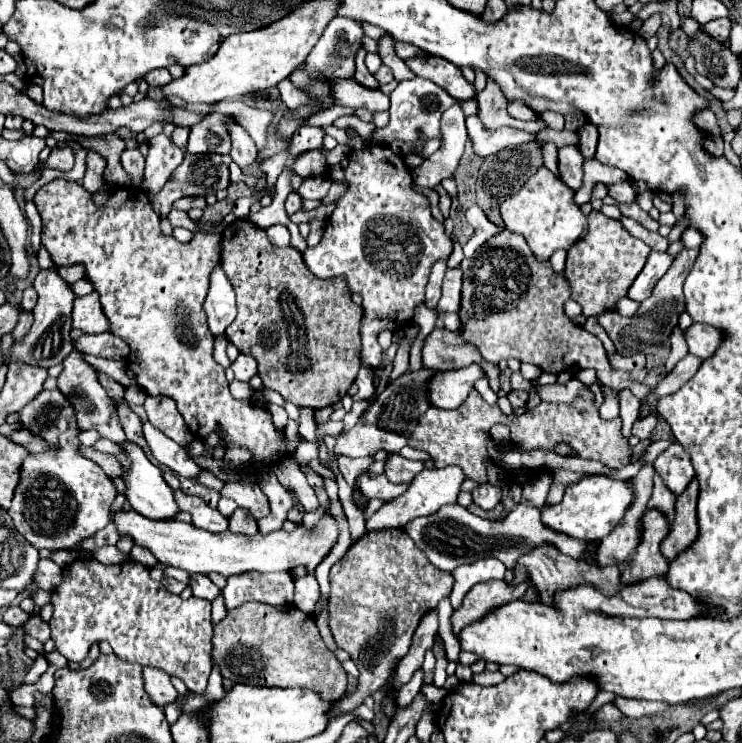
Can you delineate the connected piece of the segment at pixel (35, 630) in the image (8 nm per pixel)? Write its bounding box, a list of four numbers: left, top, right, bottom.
[22,615,50,643]

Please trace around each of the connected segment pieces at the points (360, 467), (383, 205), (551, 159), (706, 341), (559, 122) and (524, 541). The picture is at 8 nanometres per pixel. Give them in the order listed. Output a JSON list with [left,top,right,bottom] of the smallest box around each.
[[338,456,372,487],[304,145,452,369],[542,143,558,175],[684,323,722,359],[540,113,564,131],[404,497,588,571]]

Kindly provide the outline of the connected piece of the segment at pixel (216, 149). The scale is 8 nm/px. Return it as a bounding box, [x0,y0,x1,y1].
[188,113,234,155]

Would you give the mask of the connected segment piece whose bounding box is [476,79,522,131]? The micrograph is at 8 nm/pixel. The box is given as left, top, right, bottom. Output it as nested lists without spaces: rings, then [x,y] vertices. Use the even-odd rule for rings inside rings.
[[[488,79],[486,89],[476,97],[476,101],[478,101],[478,113],[476,115],[482,121],[486,131],[496,131],[500,127],[520,129],[522,121],[512,119],[506,113],[506,99],[504,99],[500,87],[492,79]]]

